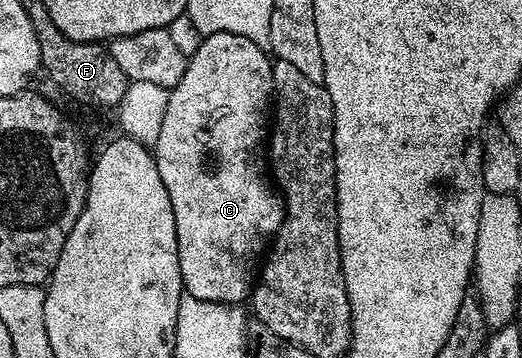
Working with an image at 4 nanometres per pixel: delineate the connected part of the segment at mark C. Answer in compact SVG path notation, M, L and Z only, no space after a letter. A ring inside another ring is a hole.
M226 32L202 39L199 50L188 57L183 78L170 91L159 142L152 145L151 151L157 159L159 178L163 178L163 186L167 186L167 198L171 198L171 210L175 214L181 286L195 298L220 304L248 301L255 287L259 261L281 228L285 202L263 159L267 129L271 124L272 94L270 53L255 46L251 38Z

